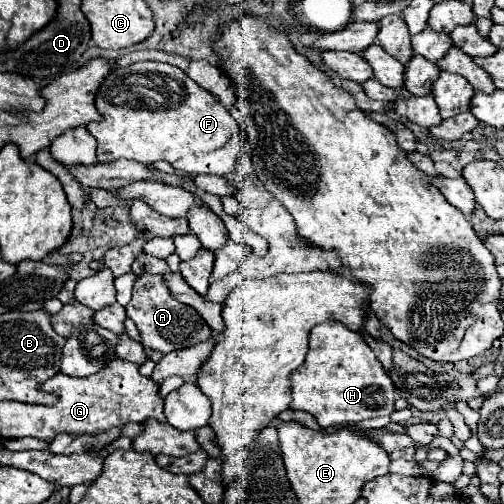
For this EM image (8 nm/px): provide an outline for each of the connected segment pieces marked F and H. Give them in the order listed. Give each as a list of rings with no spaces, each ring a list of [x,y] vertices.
[[[142,61],[128,67],[114,67],[102,85],[96,91],[94,105],[102,115],[102,121],[88,123],[88,133],[98,141],[98,161],[108,163],[114,159],[132,159],[142,165],[152,165],[160,159],[168,161],[176,171],[182,171],[190,177],[196,175],[226,175],[234,171],[236,159],[242,153],[244,141],[240,137],[240,127],[232,113],[218,103],[218,99],[192,81],[182,69]]]
[[[324,321],[316,327],[312,327],[308,335],[308,355],[302,367],[298,367],[290,375],[290,393],[292,393],[292,403],[290,409],[300,409],[318,421],[322,429],[326,427],[336,427],[344,423],[358,423],[370,417],[384,417],[394,411],[394,385],[388,373],[384,371],[382,363],[376,359],[374,351],[370,345],[364,341],[364,337],[358,331],[346,329],[340,321]]]

